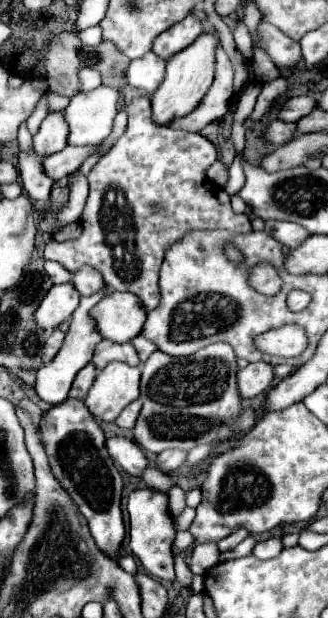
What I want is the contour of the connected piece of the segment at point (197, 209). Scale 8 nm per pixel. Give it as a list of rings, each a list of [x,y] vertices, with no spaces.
[[[141,97],[135,99],[129,107],[129,125],[123,137],[111,147],[111,151],[101,157],[91,173],[89,179],[89,199],[85,211],[81,215],[83,233],[73,241],[49,241],[45,245],[45,259],[61,263],[67,271],[75,273],[83,265],[91,265],[97,269],[107,287],[115,291],[129,291],[135,293],[145,311],[155,309],[159,303],[159,267],[163,261],[163,249],[175,243],[183,233],[191,229],[227,229],[233,233],[249,233],[251,223],[245,213],[233,213],[229,195],[215,183],[207,179],[207,169],[217,161],[215,145],[199,133],[183,133],[171,127],[157,125],[151,119],[151,103],[149,99]]]

